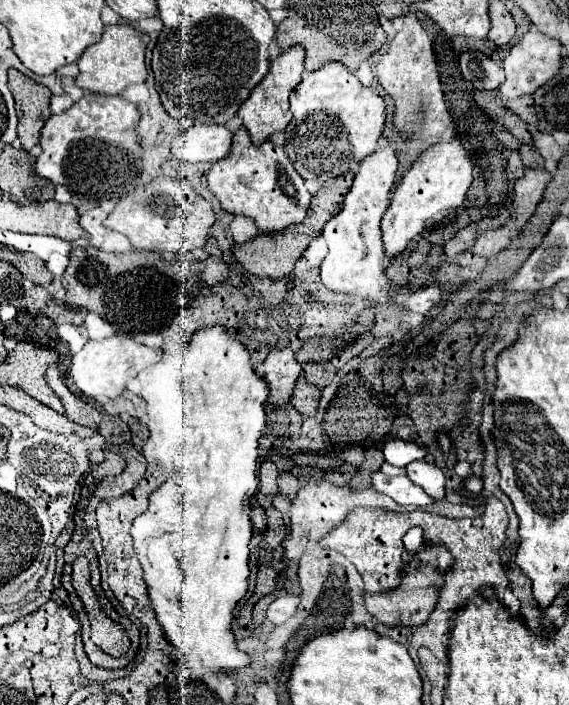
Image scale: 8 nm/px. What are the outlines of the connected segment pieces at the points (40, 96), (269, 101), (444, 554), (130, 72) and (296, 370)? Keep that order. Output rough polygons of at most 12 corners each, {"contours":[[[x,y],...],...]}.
{"contours":[[[18,70],[8,86],[20,120],[24,150],[40,140],[50,112],[50,90]],[[304,50],[282,52],[238,116],[252,144],[292,120],[288,96],[300,84]],[[424,548],[400,588],[368,594],[366,610],[386,626],[422,626],[454,558]],[[106,26],[78,60],[76,84],[120,94],[148,76],[141,34]],[[290,348],[264,360],[268,404],[286,404],[302,374]]]}

